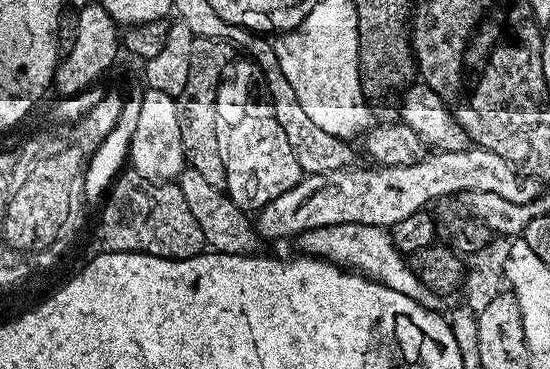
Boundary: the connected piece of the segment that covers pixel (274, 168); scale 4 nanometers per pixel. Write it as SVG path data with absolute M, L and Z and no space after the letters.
M276 117L247 118L243 123L228 130L228 139L223 150L226 163L226 185L224 190L229 198L241 209L256 211L279 199L283 191L291 191L301 182L303 176L299 167L299 159L295 159L295 151L291 151L291 143L283 127L277 129Z

